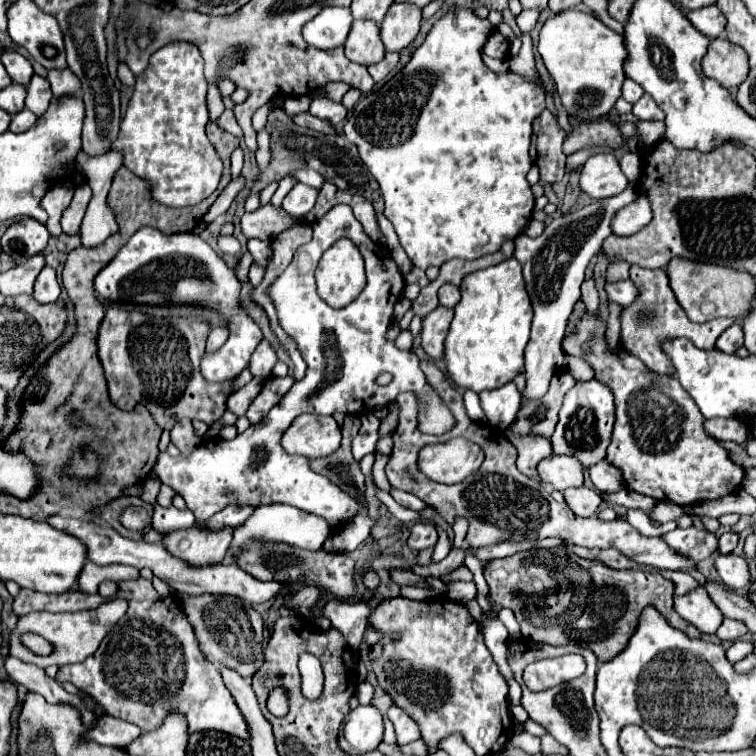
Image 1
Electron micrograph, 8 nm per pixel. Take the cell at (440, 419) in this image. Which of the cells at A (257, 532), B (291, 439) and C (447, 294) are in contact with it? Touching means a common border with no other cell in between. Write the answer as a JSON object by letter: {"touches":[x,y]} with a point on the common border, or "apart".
{"A":{"touches":[299,509]},"B":{"touches":[289,426]},"C":"apart"}

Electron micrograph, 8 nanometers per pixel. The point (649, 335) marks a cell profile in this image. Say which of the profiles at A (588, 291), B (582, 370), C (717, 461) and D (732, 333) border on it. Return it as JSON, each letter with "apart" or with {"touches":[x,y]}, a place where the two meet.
{"A":"apart","B":"apart","C":{"touches":[642,361]},"D":{"touches":[721,333]}}

